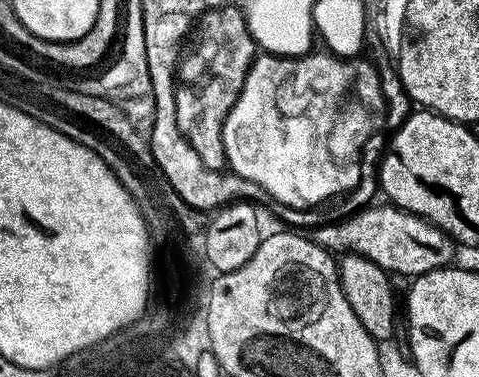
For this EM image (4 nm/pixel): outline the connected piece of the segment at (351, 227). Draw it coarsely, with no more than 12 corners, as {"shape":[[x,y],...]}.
{"shape":[[375,204],[311,234],[393,276],[454,261],[438,226]]}

